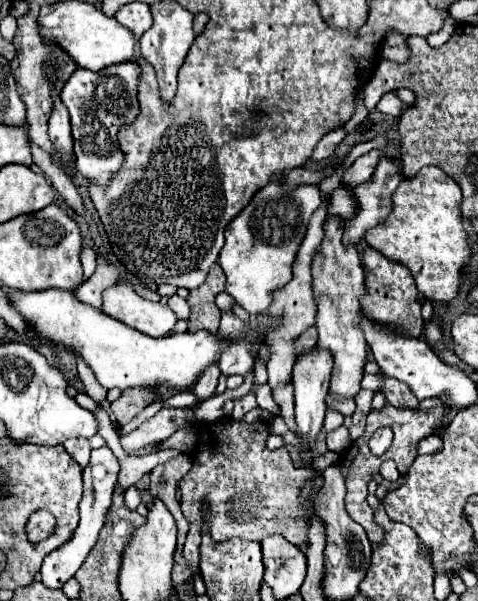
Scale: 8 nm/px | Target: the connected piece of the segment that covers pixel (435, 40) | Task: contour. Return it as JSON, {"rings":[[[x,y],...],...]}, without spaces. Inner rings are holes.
{"rings":[[[448,16],[448,20],[446,20],[446,24],[444,24],[444,28],[440,30],[440,32],[436,32],[436,34],[430,34],[428,38],[426,38],[426,42],[430,44],[430,46],[434,46],[434,48],[438,48],[438,46],[442,46],[450,36],[452,36],[452,32],[454,32],[454,26],[456,26],[456,22]]]}

